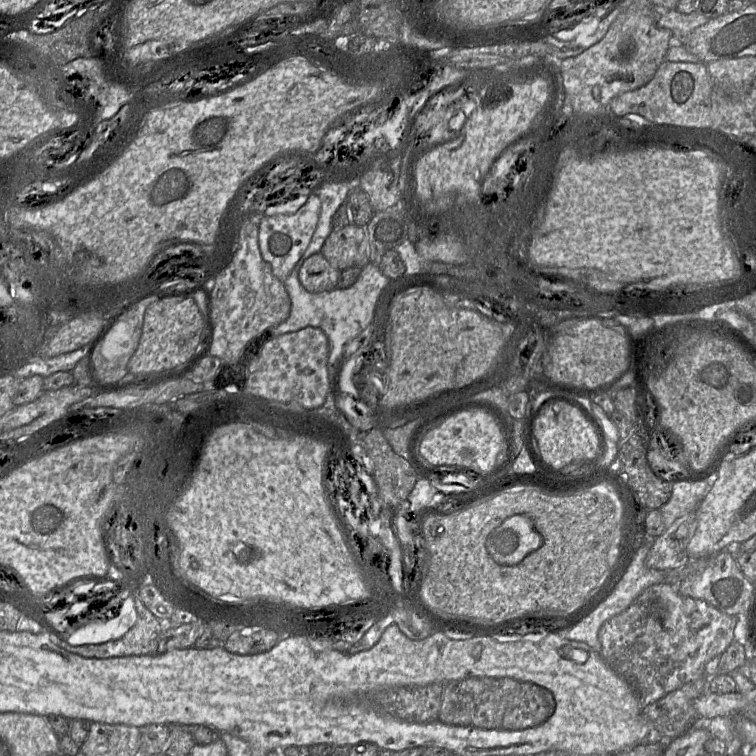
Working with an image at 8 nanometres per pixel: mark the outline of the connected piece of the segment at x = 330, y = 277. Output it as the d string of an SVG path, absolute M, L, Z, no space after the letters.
M318 252L305 260L299 271L299 280L307 291L319 293L335 289L339 274L340 271Z

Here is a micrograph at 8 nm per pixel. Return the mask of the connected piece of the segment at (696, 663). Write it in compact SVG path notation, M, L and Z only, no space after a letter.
M654 584L646 588L623 612L610 618L602 625L598 632L598 638L601 643L600 655L616 673L618 673L632 685L640 699L641 706L643 708L658 701L668 693L682 687L683 685L693 680L699 679L700 677L703 677L705 664L716 655L721 655L728 648L728 646L735 641L735 626L735 617L720 612L718 609L704 600L682 596L677 591L675 584Z

